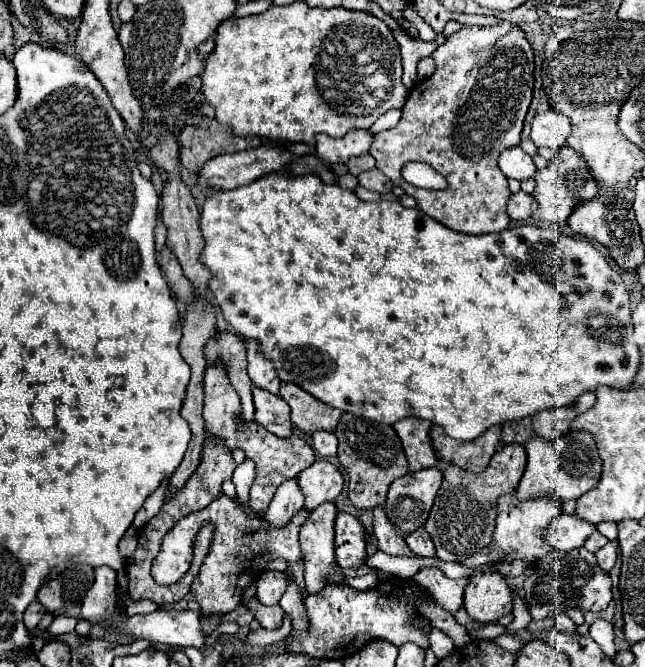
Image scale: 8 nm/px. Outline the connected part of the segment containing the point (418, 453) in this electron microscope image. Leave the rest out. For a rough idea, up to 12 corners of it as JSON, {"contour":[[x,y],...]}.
{"contour":[[403,418],[393,428],[411,472],[441,466],[429,446],[431,422]]}

